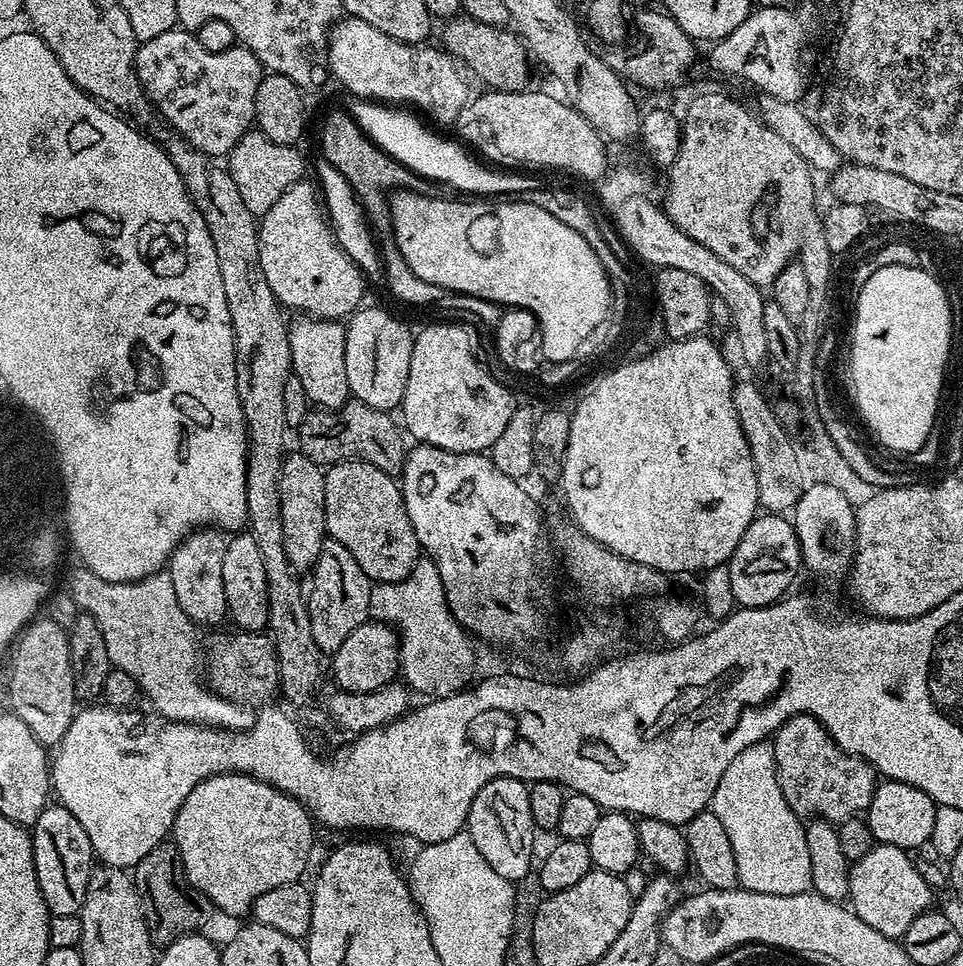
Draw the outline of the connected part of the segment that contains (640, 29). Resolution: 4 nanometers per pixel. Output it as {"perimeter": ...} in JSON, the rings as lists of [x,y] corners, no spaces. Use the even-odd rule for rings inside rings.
{"perimeter":[[[644,8],[633,20],[631,17],[630,31],[626,39],[605,47],[602,55],[610,70],[614,70],[633,85],[641,84],[644,88],[676,88],[696,64],[695,47],[697,48],[697,45],[692,37],[688,36],[686,30],[682,30],[682,26],[678,26],[678,22],[674,22],[674,18],[667,12]]]}

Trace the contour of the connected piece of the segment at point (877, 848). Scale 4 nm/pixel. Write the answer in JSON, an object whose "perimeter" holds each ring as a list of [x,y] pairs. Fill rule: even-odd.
{"perimeter":[[[876,844],[848,869],[847,899],[852,911],[866,926],[874,926],[878,934],[886,934],[886,938],[895,941],[904,937],[918,914],[929,911],[931,904],[928,903],[934,896],[934,889],[918,874],[916,860],[908,856],[911,855],[898,846]]]}

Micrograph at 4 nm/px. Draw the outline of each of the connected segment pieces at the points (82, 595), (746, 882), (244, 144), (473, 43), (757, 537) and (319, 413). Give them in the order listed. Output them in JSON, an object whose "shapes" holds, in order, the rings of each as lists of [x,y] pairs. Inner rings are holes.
{"shapes":[[[[75,567],[65,574],[63,587],[72,595],[77,609],[83,610],[94,618],[94,622],[98,622],[98,630],[102,630],[106,654],[112,667],[120,668],[133,676],[141,693],[145,697],[148,695],[149,702],[153,704],[151,707],[159,715],[165,716],[167,720],[187,720],[201,726],[225,730],[243,730],[252,725],[254,712],[251,707],[235,704],[232,700],[217,696],[202,679],[202,652],[200,656],[200,644],[196,641],[198,628],[184,613],[182,606],[178,606],[174,582],[170,582],[167,571],[161,570],[153,576],[134,582],[106,582],[88,568]]],[[[761,742],[746,746],[722,774],[718,790],[714,790],[710,811],[716,815],[718,822],[726,829],[730,846],[734,846],[734,862],[738,862],[739,887],[754,890],[758,894],[802,894],[812,886],[810,874],[810,850],[806,847],[805,825],[801,817],[790,810],[782,786],[778,786],[776,777],[776,759],[771,743]]],[[[249,130],[226,157],[226,167],[232,173],[234,186],[238,186],[238,194],[242,194],[242,202],[246,202],[246,210],[257,218],[266,214],[290,186],[301,183],[304,176],[304,156],[300,148],[290,145],[278,145],[270,142],[259,130]]],[[[465,15],[447,21],[443,28],[443,51],[459,61],[469,73],[472,71],[484,86],[498,92],[522,92],[529,87],[528,79],[532,76],[528,69],[530,53],[515,31],[507,27],[486,26],[486,22],[478,22]]],[[[779,513],[757,515],[728,560],[730,588],[739,607],[764,608],[783,599],[803,560],[795,525]],[[788,520],[788,521],[787,521]]],[[[355,398],[349,399],[342,409],[344,420],[339,420],[332,410],[309,410],[306,418],[300,423],[299,451],[304,453],[315,464],[331,466],[338,462],[361,460],[378,466],[386,474],[399,477],[404,470],[406,455],[405,433],[401,425],[391,420],[389,413],[382,408],[371,408]]]]}

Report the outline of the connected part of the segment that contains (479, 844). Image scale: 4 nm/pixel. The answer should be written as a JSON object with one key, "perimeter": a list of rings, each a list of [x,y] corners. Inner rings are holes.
{"perimeter":[[[499,776],[488,780],[468,807],[466,831],[473,839],[474,846],[502,878],[513,884],[527,876],[532,860],[536,827],[530,812],[528,789],[525,781]]]}

